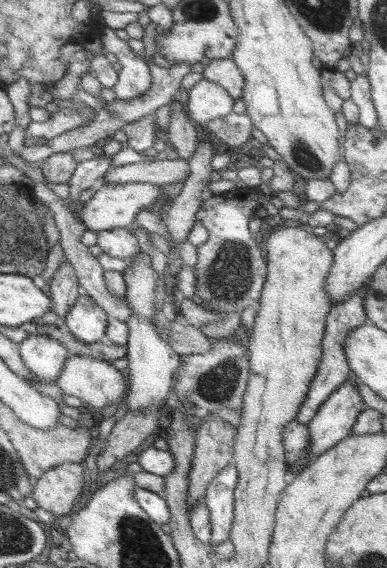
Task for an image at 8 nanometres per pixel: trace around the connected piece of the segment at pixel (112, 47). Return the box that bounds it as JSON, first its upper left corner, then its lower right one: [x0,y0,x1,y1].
[100,26,151,100]

